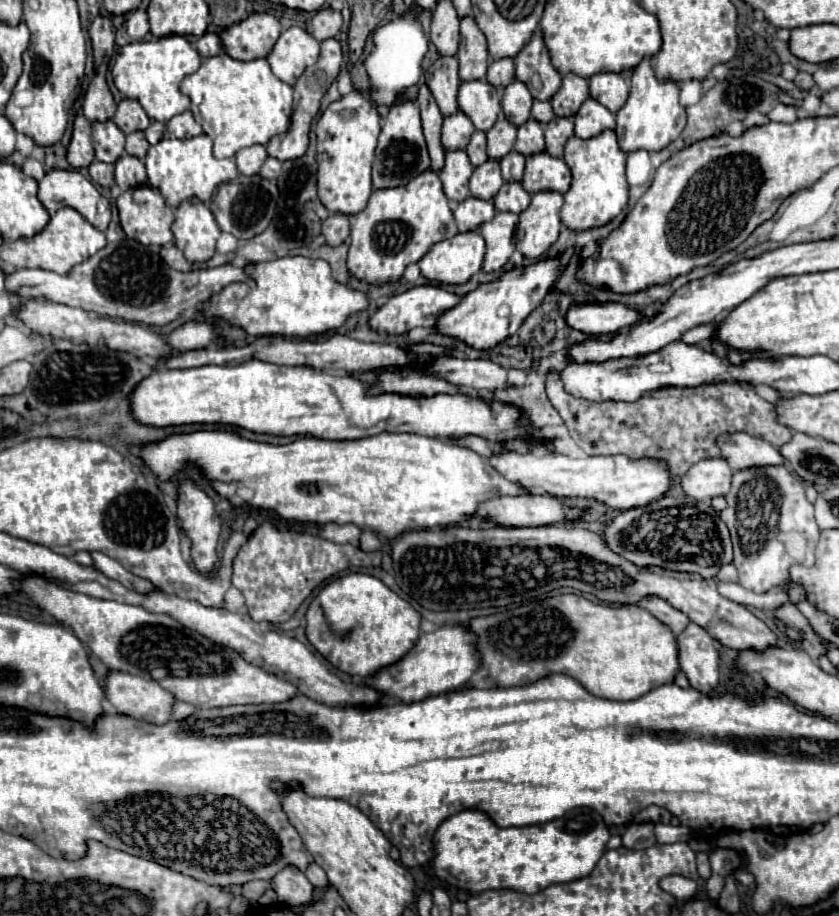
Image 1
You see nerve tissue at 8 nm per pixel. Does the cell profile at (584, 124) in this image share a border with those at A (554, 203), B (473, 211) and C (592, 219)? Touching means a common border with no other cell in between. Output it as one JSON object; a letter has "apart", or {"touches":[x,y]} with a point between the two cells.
{"A":"apart","B":"apart","C":{"touches":[594,135]}}

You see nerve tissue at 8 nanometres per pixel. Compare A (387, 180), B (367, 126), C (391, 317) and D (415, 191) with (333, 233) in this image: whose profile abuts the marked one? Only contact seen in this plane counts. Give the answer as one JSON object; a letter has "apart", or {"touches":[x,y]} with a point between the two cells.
{"A":"apart","B":{"touches":[340,213]},"C":"apart","D":{"touches":[350,229]}}

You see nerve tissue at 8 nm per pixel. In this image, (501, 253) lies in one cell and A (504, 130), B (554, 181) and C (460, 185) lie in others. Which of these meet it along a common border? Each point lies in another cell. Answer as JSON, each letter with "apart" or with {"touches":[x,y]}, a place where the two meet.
{"A":"apart","B":"apart","C":"apart"}

